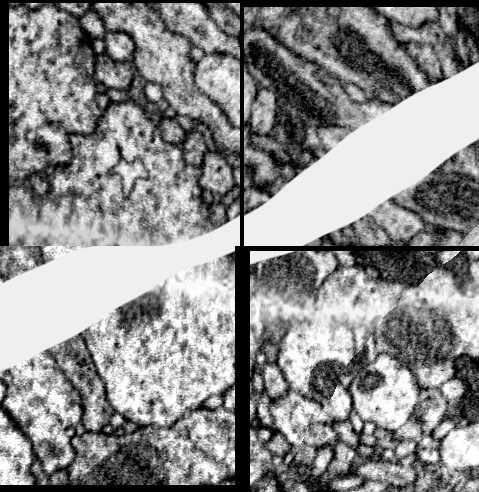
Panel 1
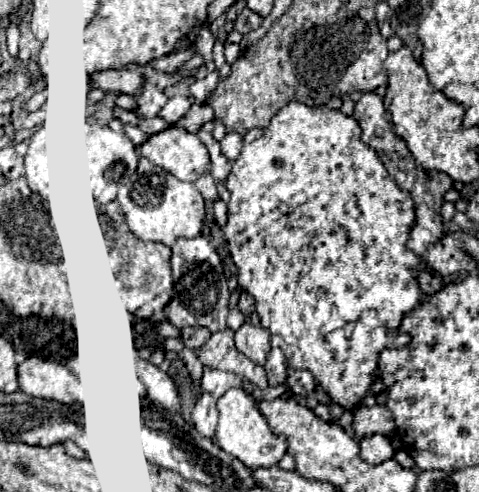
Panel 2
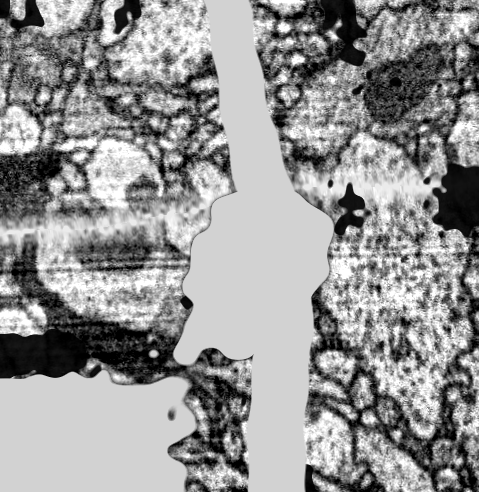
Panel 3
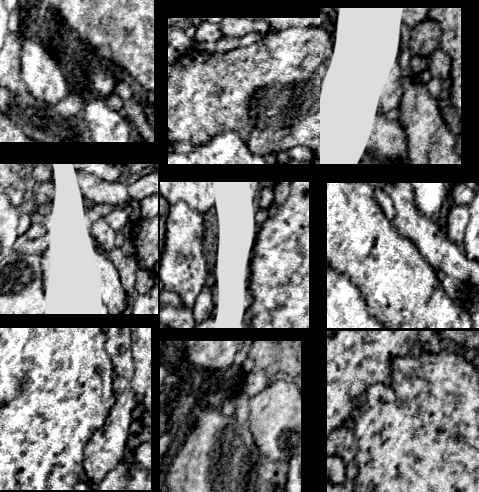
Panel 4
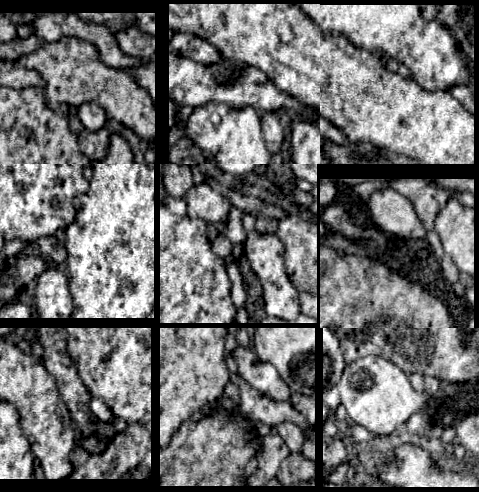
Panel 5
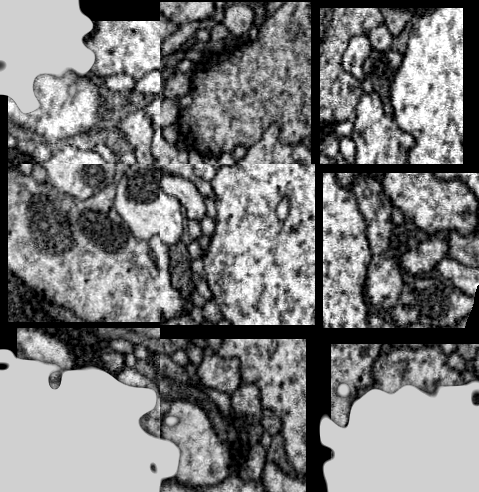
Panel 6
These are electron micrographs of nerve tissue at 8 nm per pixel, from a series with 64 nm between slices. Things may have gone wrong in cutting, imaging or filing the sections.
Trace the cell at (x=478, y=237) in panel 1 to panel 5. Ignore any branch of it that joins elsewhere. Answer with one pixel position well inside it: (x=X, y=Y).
(x=428, y=200)

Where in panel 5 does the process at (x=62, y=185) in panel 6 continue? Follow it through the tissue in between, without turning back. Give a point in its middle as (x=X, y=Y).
(x=377, y=394)

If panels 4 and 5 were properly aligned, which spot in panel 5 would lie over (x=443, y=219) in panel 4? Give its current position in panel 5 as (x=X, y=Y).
(x=287, y=135)

